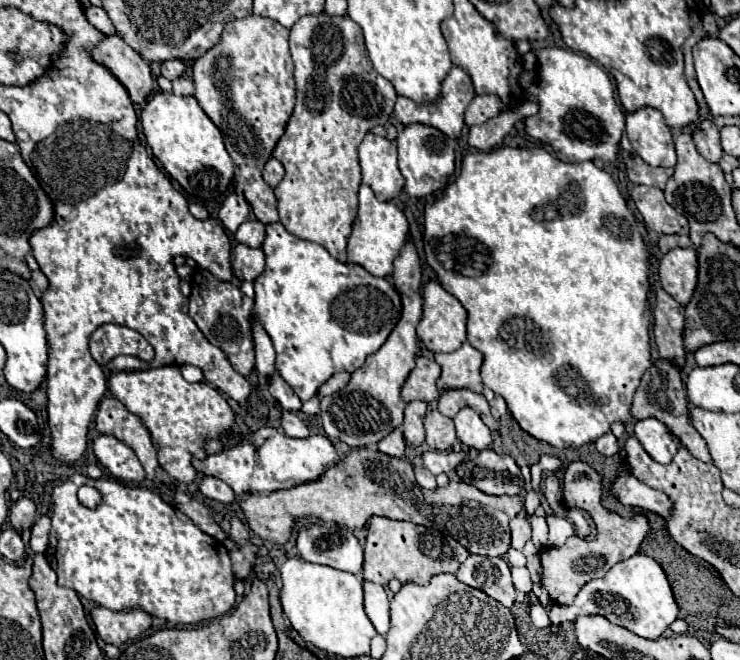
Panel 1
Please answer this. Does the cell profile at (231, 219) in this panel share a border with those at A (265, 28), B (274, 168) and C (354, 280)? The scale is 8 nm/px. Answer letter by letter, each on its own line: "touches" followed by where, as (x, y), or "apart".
A: touches (247, 202)
B: apart
C: apart

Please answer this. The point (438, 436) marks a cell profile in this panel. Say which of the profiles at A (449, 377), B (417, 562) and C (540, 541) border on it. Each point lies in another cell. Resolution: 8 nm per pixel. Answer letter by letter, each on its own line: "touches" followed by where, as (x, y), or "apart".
A: apart
B: apart
C: apart

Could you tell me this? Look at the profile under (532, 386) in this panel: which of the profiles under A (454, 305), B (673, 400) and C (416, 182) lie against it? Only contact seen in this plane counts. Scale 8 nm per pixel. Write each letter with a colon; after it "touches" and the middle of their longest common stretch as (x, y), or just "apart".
A: touches (460, 303)
B: touches (634, 394)
C: touches (438, 192)

